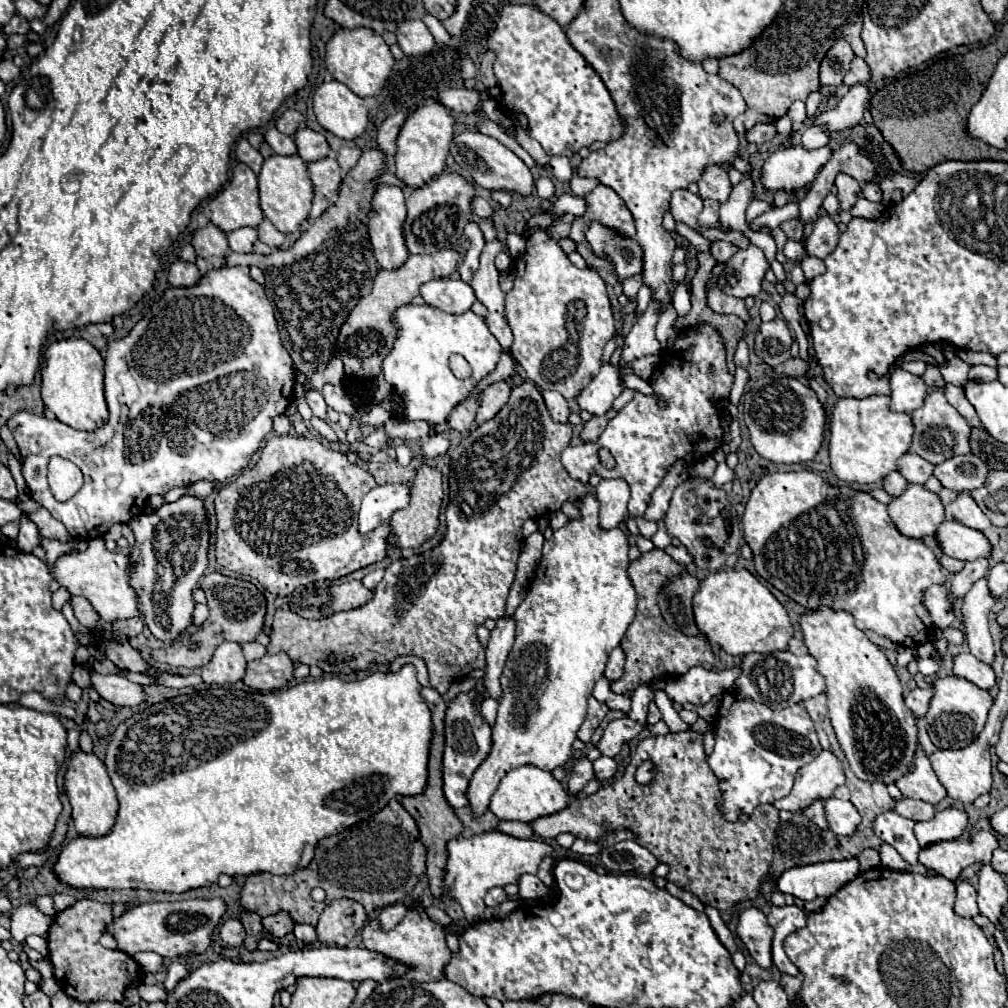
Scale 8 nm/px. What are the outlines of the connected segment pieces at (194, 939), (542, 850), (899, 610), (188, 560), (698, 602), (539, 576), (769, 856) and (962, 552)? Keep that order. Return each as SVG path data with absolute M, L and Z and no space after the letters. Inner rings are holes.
M193 898L181 902L151 902L139 904L127 910L123 916L115 918L107 930L115 936L119 950L125 954L135 954L141 950L157 952L165 958L195 956L203 954L211 946L211 934L223 922L227 906L221 898Z
M499 830L481 832L471 838L453 838L449 842L449 860L445 874L445 892L449 898L457 900L465 912L469 924L485 920L485 894L493 886L517 884L523 874L537 874L539 862L553 854L553 846L543 840L523 840L509 836Z
M799 470L799 472L775 472L775 474L767 474L763 476L757 486L751 490L749 502L745 506L745 512L741 516L741 524L743 524L743 538L745 542L751 546L753 550L753 562L755 562L755 570L761 578L765 578L769 584L773 584L777 590L781 590L783 594L787 594L791 600L795 600L797 604L805 606L807 610L817 610L821 606L827 606L831 610L845 610L849 614L853 614L855 618L855 626L859 630L873 630L879 636L885 636L889 640L893 640L895 644L901 644L905 648L917 648L923 642L933 640L937 628L931 620L929 610L923 604L923 594L931 584L945 584L945 574L941 572L941 564L937 560L937 556L933 554L933 550L923 542L923 540L911 540L907 536L903 536L897 528L895 522L891 520L887 506L881 504L879 500L875 500L869 492L859 492L853 490L849 486L831 486L827 480L823 480L817 472L813 470Z
M185 494L175 502L165 502L153 514L135 516L131 522L141 522L141 528L133 526L135 546L131 550L131 586L139 592L139 608L153 636L163 642L173 642L179 632L191 624L195 606L191 592L209 568L207 552L211 532L205 502L199 496Z
M719 570L709 574L693 598L693 612L699 630L725 652L745 656L749 652L789 650L793 624L787 610L749 570Z
M595 494L579 498L579 518L553 532L551 540L545 540L543 558L529 584L525 600L515 610L515 644L507 656L501 674L501 698L497 708L497 722L493 726L493 748L485 762L473 774L469 784L469 804L475 814L483 814L489 806L499 780L523 764L535 764L543 770L563 766L577 738L577 730L587 716L587 698L593 692L595 682L603 676L609 654L619 646L637 610L637 592L629 580L629 538L621 528L605 530L599 526L599 502Z
M693 730L677 734L669 732L667 736L649 736L641 740L631 758L631 764L625 768L625 774L619 780L605 784L595 794L573 800L567 808L563 808L563 812L555 812L555 816L543 816L543 820L533 820L529 826L541 838L555 838L561 832L569 832L589 842L603 838L607 832L629 830L637 836L637 844L643 844L649 852L655 854L659 862L669 866L669 882L683 890L689 890L703 904L717 908L721 918L729 922L735 908L745 900L753 900L761 890L761 880L769 872L769 864L773 860L773 840L776 839L776 828L779 824L779 810L773 804L763 804L755 808L753 816L747 822L733 824L727 822L717 810L719 794L721 792L715 774L707 766L703 734ZM647 760L655 764L655 776L651 784L641 786L639 782L635 782L635 770Z
M943 522L937 530L937 540L947 556L959 560L989 558L993 550L983 532L967 528L959 522Z

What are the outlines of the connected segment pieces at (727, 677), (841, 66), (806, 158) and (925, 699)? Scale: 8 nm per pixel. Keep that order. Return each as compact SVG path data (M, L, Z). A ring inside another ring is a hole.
M695 666L685 676L667 684L665 692L673 702L679 702L679 704L691 702L693 706L701 706L701 704L707 704L713 696L719 696L731 690L739 672L741 672L739 666L731 670L721 670L721 672Z
M839 38L821 62L821 84L823 86L841 86L843 76L847 74L853 58L855 58L855 52L851 44Z
M799 142L779 148L765 160L761 182L773 192L781 188L795 192L797 188L803 188L815 180L815 174L827 164L831 154L831 146L807 150Z
M915 688L907 694L905 698L905 704L913 710L915 716L925 716L927 708L929 708L929 700L933 696L933 688Z

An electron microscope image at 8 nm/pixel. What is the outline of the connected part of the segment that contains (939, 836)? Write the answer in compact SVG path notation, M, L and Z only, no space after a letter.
M947 808L935 814L933 820L929 822L917 822L913 832L921 848L925 844L937 844L943 840L955 840L963 834L967 826L967 814L965 810L959 808Z

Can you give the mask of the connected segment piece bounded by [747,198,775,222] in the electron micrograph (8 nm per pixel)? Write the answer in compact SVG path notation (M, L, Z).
M753 200L751 204L749 204L749 208L747 208L747 220L751 222L753 218L757 218L759 214L763 214L763 212L769 212L769 210L773 210L775 208L775 204L769 204L769 202L763 202L763 200Z

